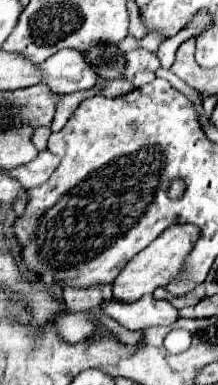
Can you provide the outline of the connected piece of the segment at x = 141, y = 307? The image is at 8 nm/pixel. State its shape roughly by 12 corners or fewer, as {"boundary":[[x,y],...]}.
{"boundary":[[144,295],[136,303],[112,299],[102,311],[130,331],[180,319],[170,301]]}

